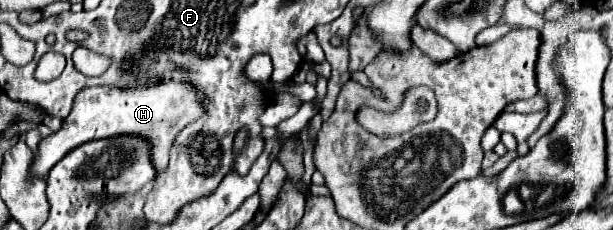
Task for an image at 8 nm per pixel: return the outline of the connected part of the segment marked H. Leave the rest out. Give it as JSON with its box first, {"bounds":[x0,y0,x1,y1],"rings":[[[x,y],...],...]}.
{"bounds":[29,72,203,178],"rings":[[[171,72],[165,74],[165,80],[153,88],[121,90],[109,86],[95,86],[81,90],[73,102],[71,114],[63,120],[61,128],[39,142],[37,156],[31,164],[33,168],[29,168],[31,176],[45,178],[49,170],[79,144],[113,136],[141,136],[151,146],[153,168],[157,170],[157,174],[163,172],[167,168],[169,144],[173,142],[173,136],[177,134],[177,130],[185,128],[185,124],[197,120],[197,116],[201,116],[203,112],[203,104],[197,100],[195,90],[185,84],[187,80],[189,78],[185,72]]]}

